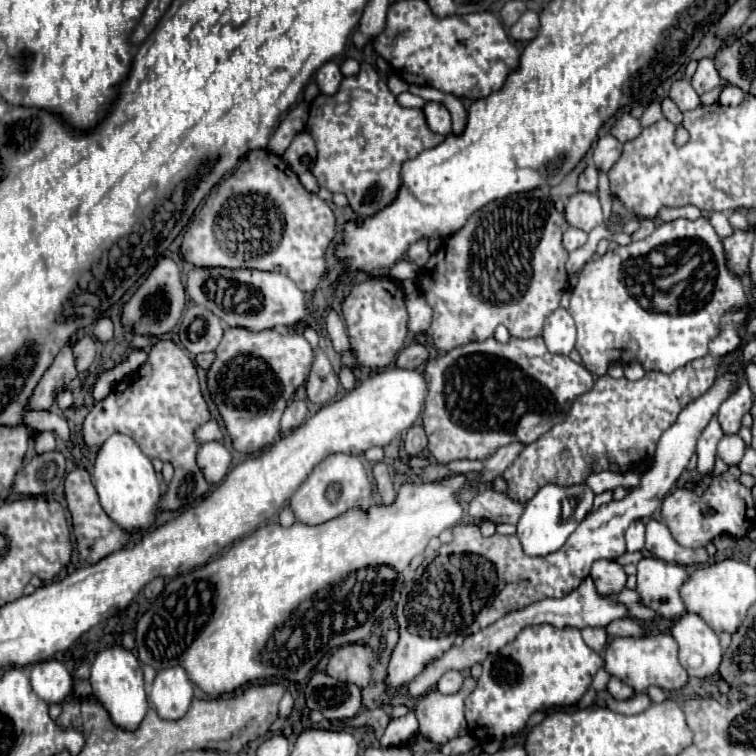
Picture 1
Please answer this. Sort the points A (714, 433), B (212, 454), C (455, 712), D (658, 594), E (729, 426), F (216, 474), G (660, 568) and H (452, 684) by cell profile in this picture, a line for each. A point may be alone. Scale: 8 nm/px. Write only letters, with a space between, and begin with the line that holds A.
A
B F
C
D G
E
H

